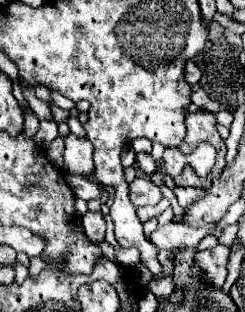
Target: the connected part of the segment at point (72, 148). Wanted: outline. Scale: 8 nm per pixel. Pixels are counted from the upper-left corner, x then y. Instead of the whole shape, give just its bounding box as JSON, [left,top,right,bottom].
[65,134,93,176]

